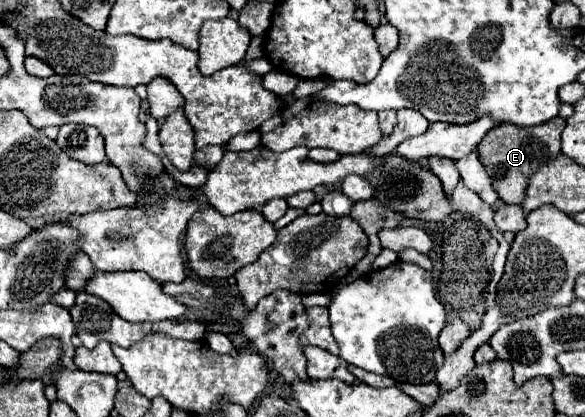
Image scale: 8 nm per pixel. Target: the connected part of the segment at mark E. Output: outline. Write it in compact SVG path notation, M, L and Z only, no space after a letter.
M553 118L553 122L545 122L541 126L531 126L531 128L517 128L517 126L495 126L491 128L481 144L477 146L479 150L479 160L485 166L487 174L493 180L493 188L499 194L499 198L505 204L521 204L525 196L525 188L529 182L529 176L555 158L561 152L561 132L565 128L563 118Z

